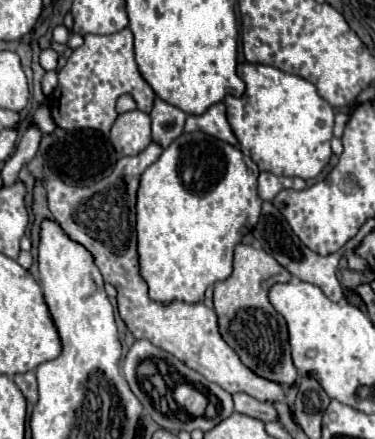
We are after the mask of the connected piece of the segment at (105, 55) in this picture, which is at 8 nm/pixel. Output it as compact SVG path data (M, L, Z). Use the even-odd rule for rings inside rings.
M126 27L112 35L84 35L84 45L70 55L70 59L58 73L58 87L48 97L50 113L54 123L66 131L98 129L108 135L114 119L118 116L116 99L124 93L130 93L136 99L140 111L152 111L156 95L134 61L134 39L131 30Z

